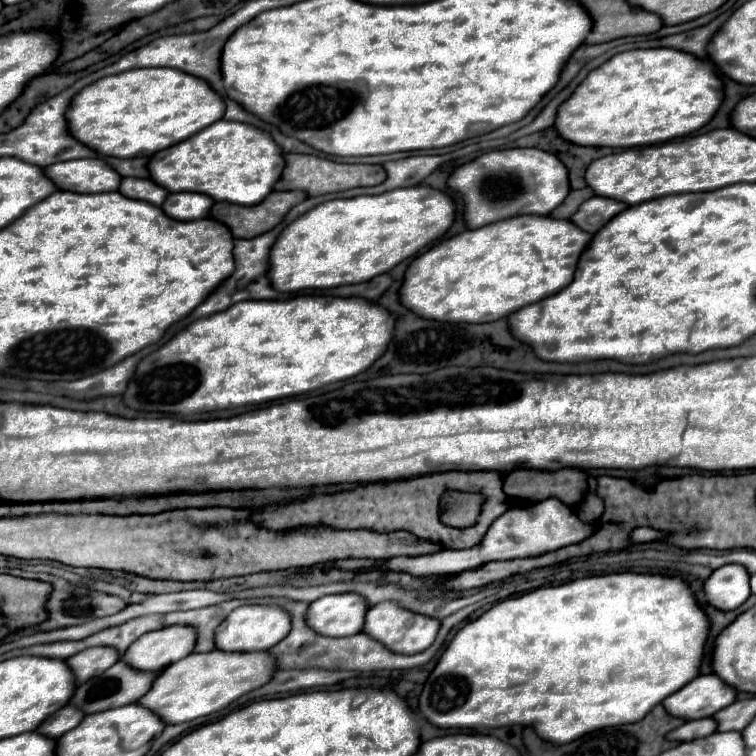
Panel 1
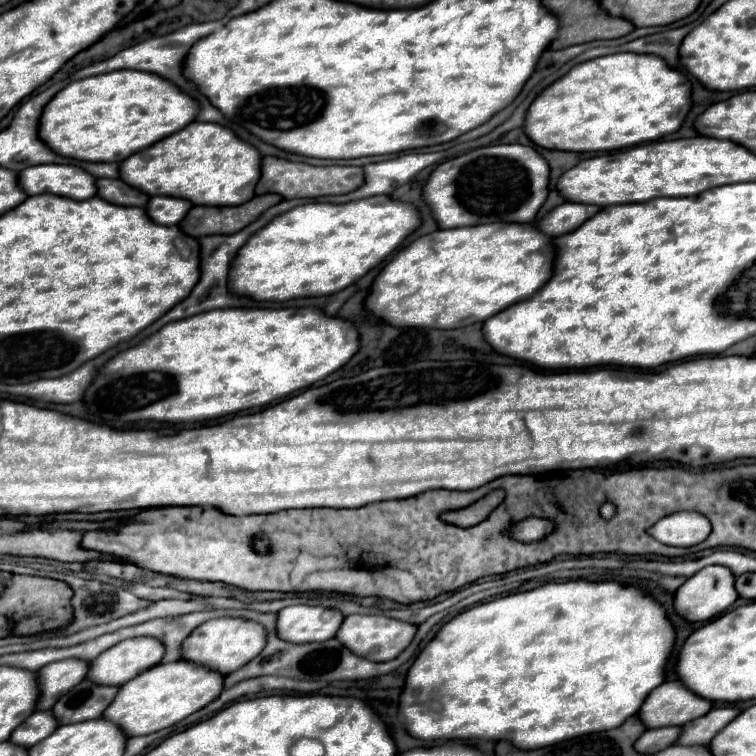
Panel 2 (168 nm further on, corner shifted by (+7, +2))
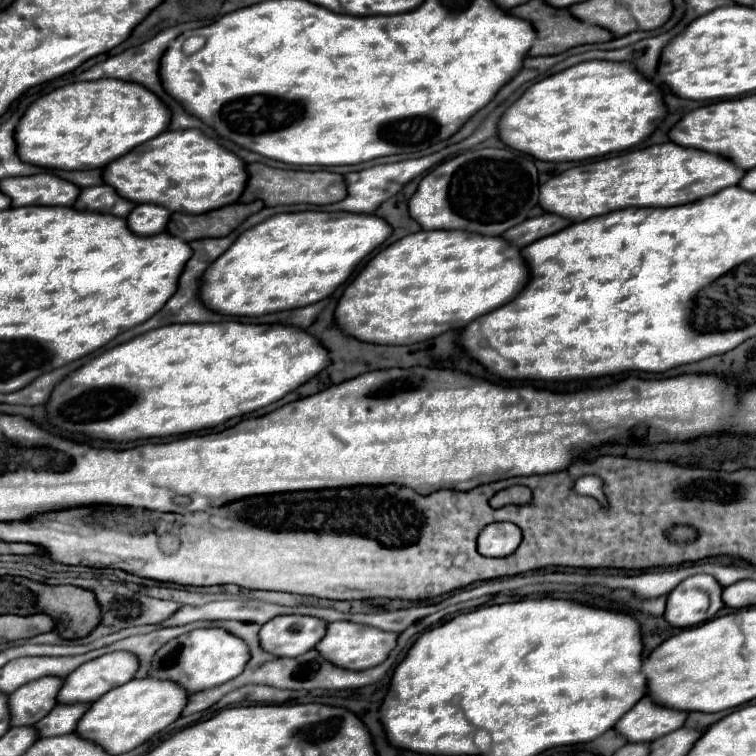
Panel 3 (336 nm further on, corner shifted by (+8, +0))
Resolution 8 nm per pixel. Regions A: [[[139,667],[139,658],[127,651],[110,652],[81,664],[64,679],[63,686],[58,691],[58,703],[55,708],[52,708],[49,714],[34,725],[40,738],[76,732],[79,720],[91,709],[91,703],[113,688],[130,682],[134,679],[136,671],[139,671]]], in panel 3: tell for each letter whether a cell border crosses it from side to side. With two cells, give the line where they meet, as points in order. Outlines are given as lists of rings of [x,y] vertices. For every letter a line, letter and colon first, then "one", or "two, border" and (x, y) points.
A: two, border (58, 703), (74, 702), (90, 703)

